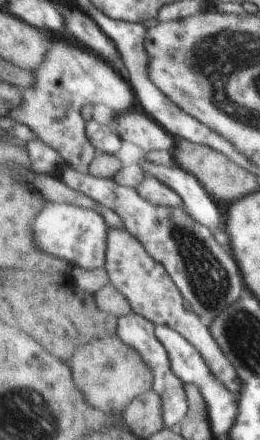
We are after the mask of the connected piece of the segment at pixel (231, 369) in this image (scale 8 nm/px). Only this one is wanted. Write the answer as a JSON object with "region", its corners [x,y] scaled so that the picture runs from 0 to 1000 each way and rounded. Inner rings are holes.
{"region":[[[415,520],[404,609],[415,616],[415,625],[423,625],[431,648],[485,670],[515,709],[573,725],[600,741],[638,739],[638,743],[673,748],[692,761],[719,766],[723,775],[777,802],[785,820],[823,843],[823,852],[846,861],[846,870],[862,870],[877,880],[877,889],[923,898],[938,866],[923,861],[908,830],[869,811],[854,789],[823,770],[808,736],[781,730],[742,705],[731,707],[708,698],[708,673],[677,643],[669,643],[669,634],[646,625],[646,614],[631,607],[631,600],[608,598],[562,570],[554,557],[492,523]]]}

